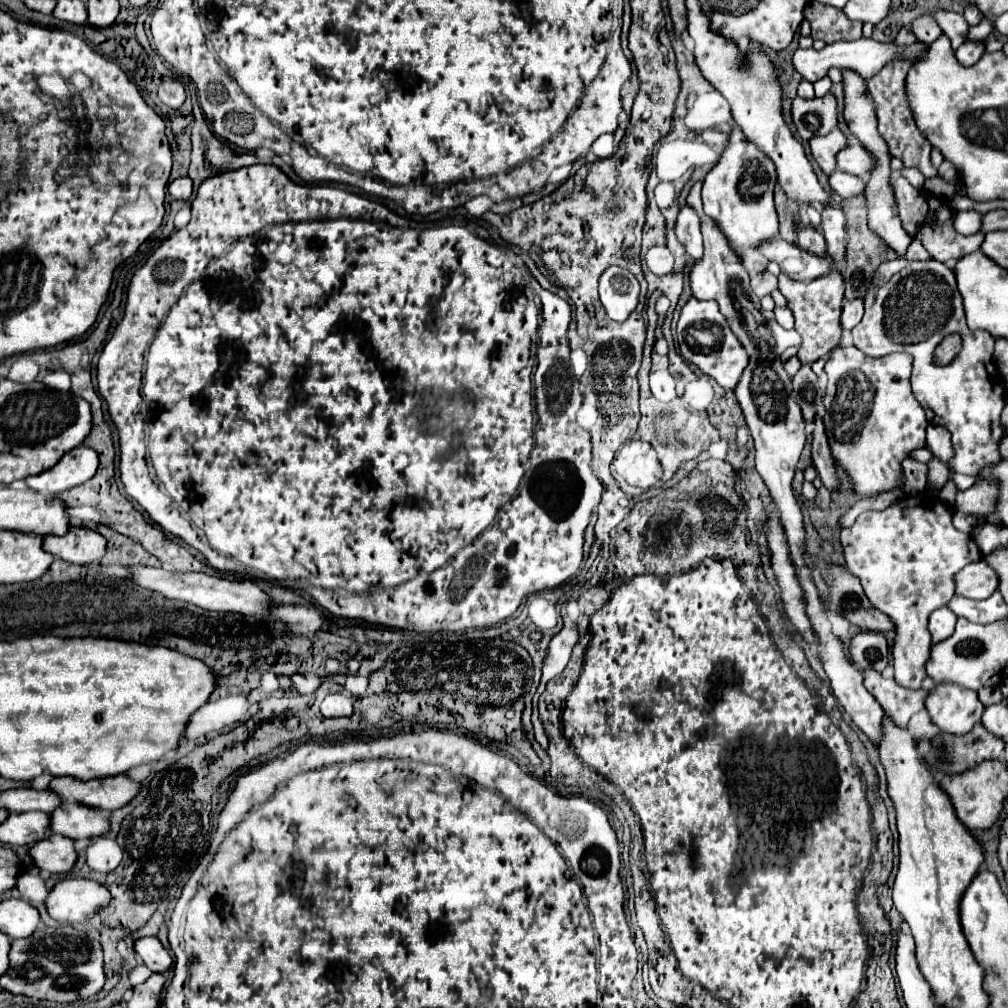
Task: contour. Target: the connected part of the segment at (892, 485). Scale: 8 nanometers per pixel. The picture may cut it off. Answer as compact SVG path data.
M839 347L831 353L825 373L827 373L827 389L825 389L825 431L829 437L829 447L833 459L847 473L853 491L859 497L875 497L883 491L893 491L903 485L903 459L911 457L911 451L925 447L925 429L927 417L921 405L915 401L909 385L911 373L911 357L909 353L891 353L879 359L873 359L861 353L857 347Z

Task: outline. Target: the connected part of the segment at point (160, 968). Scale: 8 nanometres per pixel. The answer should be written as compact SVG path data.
M143 937L135 941L135 951L147 963L147 967L155 973L167 973L173 965L169 951L161 945L157 937Z

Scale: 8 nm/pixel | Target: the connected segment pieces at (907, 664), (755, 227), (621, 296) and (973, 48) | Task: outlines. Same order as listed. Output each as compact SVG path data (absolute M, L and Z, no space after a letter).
M917 495L917 497L903 497L891 503L883 511L865 511L857 517L853 527L841 531L841 545L847 569L859 577L867 599L873 607L885 613L891 623L895 625L895 641L891 647L895 659L895 681L907 689L919 689L921 681L927 677L925 661L929 659L931 635L927 629L927 617L939 609L949 605L955 595L953 575L961 571L965 565L975 563L981 559L981 551L973 537L957 531L951 523L953 511L935 495Z
M733 125L725 151L703 179L703 211L715 219L737 255L777 235L779 225L773 207L775 183L777 173L773 161L743 135L739 125Z
M611 265L599 277L599 295L607 315L613 321L625 321L637 305L639 283L627 269Z
M965 41L957 51L955 57L959 59L961 65L973 65L981 59L981 55L985 53L985 43L983 41Z

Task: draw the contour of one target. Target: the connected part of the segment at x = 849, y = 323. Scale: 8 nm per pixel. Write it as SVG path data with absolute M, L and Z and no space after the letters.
M853 299L853 301L845 301L843 305L843 317L841 323L845 329L853 329L861 319L863 319L865 307L863 307L863 299Z

